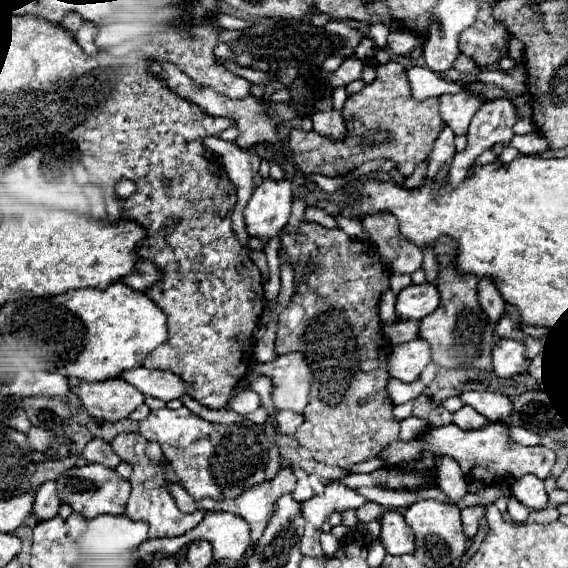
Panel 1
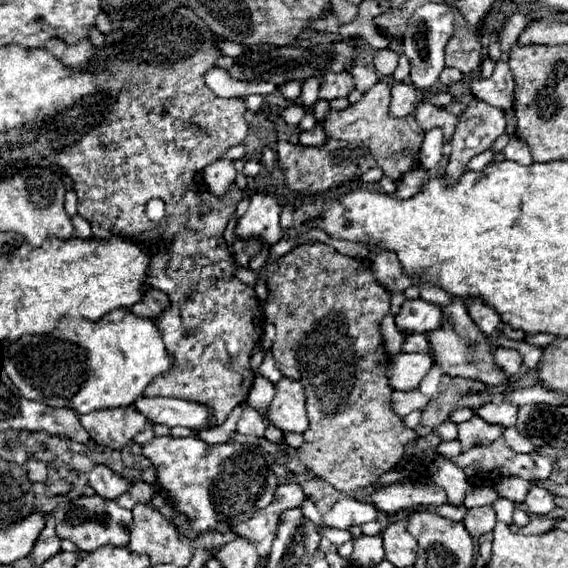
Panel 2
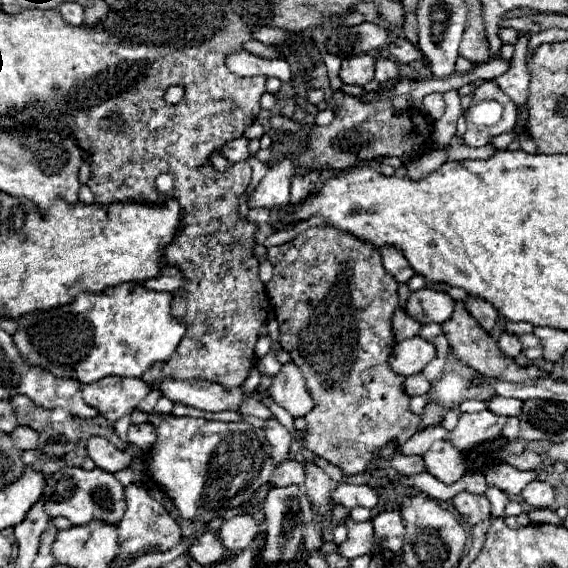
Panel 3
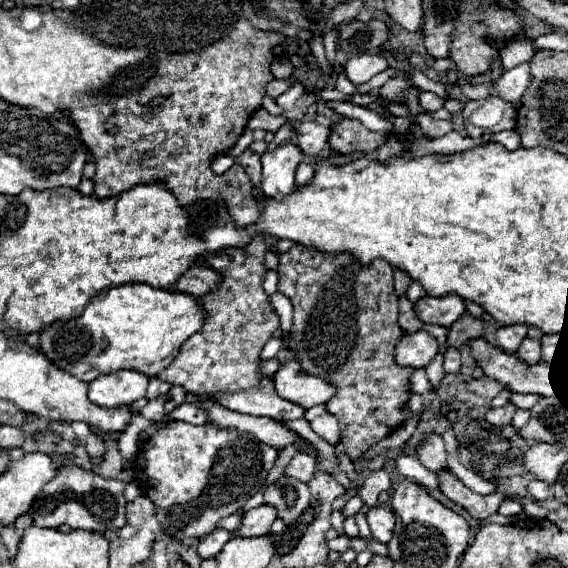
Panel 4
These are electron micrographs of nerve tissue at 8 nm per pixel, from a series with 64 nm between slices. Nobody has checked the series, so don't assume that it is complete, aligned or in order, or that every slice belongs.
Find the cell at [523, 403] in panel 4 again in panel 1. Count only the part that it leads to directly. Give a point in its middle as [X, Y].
[497, 408]

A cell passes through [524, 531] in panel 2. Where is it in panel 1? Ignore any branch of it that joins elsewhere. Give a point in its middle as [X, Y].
[546, 516]

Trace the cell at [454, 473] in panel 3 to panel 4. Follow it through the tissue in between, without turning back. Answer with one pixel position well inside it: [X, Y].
[432, 453]

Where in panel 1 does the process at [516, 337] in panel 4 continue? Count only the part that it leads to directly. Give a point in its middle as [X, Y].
[509, 355]

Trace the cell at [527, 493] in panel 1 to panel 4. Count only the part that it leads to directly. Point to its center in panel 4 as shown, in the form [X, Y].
[539, 491]

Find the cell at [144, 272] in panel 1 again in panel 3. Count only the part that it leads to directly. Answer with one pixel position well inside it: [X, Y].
[171, 281]

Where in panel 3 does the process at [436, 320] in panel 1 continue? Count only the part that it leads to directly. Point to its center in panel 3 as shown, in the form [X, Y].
[471, 344]

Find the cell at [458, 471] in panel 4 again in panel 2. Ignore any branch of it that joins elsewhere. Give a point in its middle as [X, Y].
[504, 509]

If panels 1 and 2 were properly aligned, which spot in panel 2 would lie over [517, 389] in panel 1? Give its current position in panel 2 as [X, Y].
[517, 397]

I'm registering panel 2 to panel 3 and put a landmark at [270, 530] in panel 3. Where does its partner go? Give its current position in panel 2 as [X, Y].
[277, 550]

